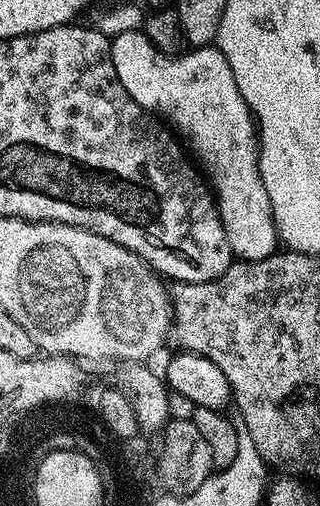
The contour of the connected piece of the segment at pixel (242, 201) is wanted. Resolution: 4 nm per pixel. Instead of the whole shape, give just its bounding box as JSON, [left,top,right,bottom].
[111,29,279,262]

